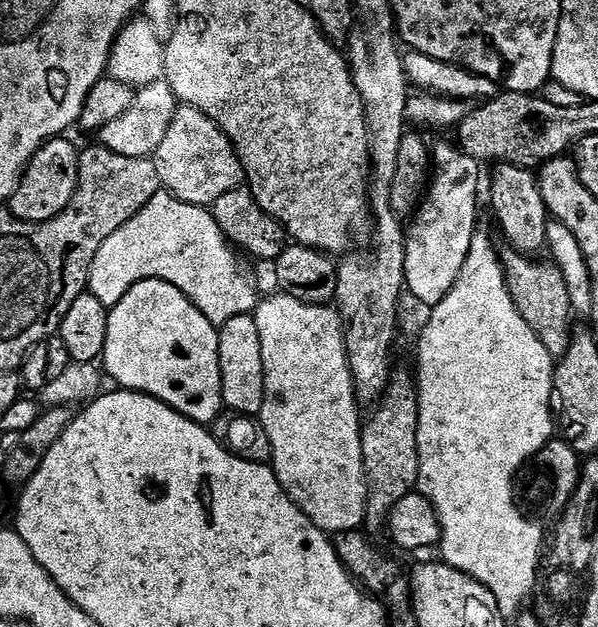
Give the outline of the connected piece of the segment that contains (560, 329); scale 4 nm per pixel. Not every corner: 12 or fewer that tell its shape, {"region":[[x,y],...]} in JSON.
{"region":[[513,249],[501,256],[520,317],[556,361],[572,312],[563,273]]}

